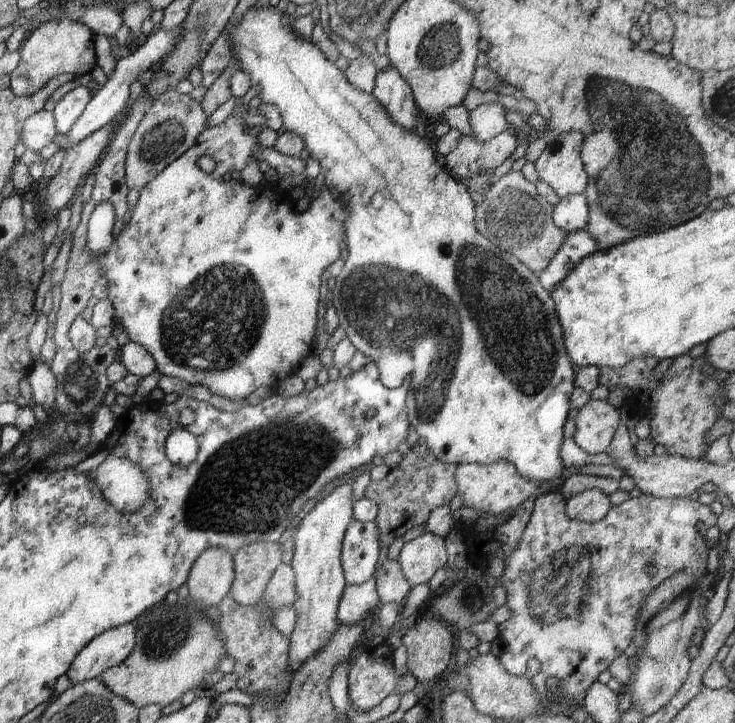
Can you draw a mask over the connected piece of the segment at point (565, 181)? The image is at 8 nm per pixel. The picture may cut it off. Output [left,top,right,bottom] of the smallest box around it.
[535,129,589,199]

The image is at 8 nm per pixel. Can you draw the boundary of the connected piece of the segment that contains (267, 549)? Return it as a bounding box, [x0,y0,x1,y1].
[232,541,282,606]

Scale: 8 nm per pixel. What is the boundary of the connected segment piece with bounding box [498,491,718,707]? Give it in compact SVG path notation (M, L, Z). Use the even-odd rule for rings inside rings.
M558 491L538 496L533 502L529 522L521 535L521 540L518 542L517 548L510 555L503 558L504 574L502 574L502 577L498 578L498 580L499 585L505 589L507 595L505 606L511 611L511 616L509 620L498 625L498 639L502 644L502 654L500 654L500 658L498 658L498 663L505 669L505 672L508 672L510 675L525 677L526 672L528 672L528 660L538 660L538 662L540 662L540 672L536 672L529 680L531 686L536 690L536 693L544 699L545 695L549 692L545 687L546 682L550 679L557 679L557 686L559 687L557 696L561 700L566 700L570 702L570 704L580 707L583 705L586 692L592 687L594 682L598 681L600 674L609 668L614 659L624 654L625 650L632 643L633 634L641 616L645 599L658 586L663 585L667 579L678 575L680 572L685 573L684 578L686 578L686 575L702 577L708 574L707 559L709 549L708 546L706 546L706 540L704 540L702 532L697 528L697 524L698 522L702 522L705 528L714 527L717 525L718 516L712 512L710 505L702 505L698 500L693 500L691 497L664 499L642 493L632 497L620 506L613 506L603 520L596 523L584 523L583 521L570 519L567 516L565 510L566 502L567 500L564 499ZM648 563L656 565L658 572L656 572L655 576L648 575L646 569Z

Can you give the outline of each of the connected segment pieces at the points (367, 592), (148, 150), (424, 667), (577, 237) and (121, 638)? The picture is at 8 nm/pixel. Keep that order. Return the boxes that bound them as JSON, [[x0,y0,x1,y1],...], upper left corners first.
[[337,579,378,625],[125,88,207,192],[402,620,452,683],[539,229,598,293],[68,623,137,684]]

